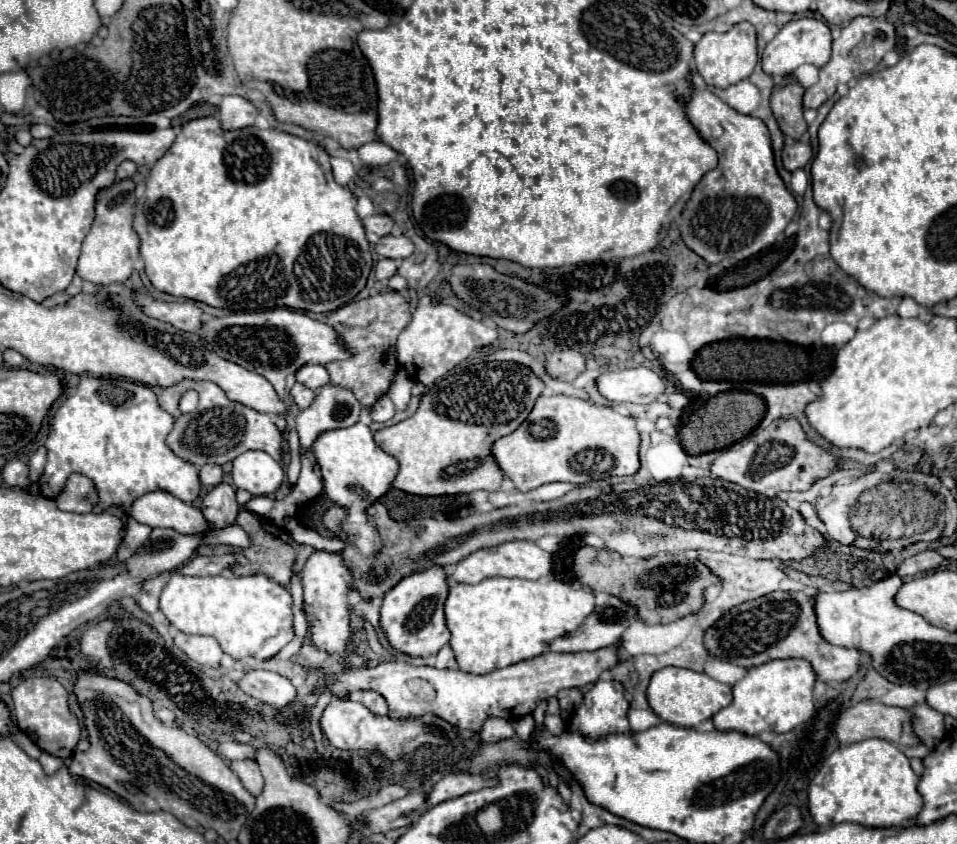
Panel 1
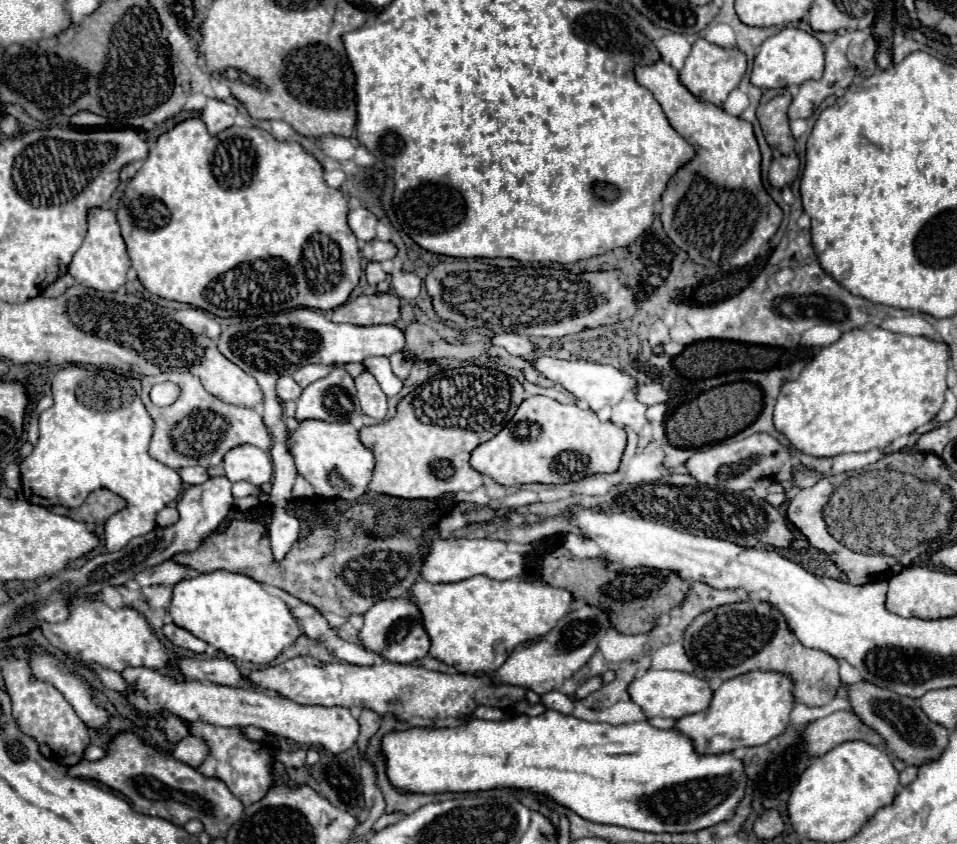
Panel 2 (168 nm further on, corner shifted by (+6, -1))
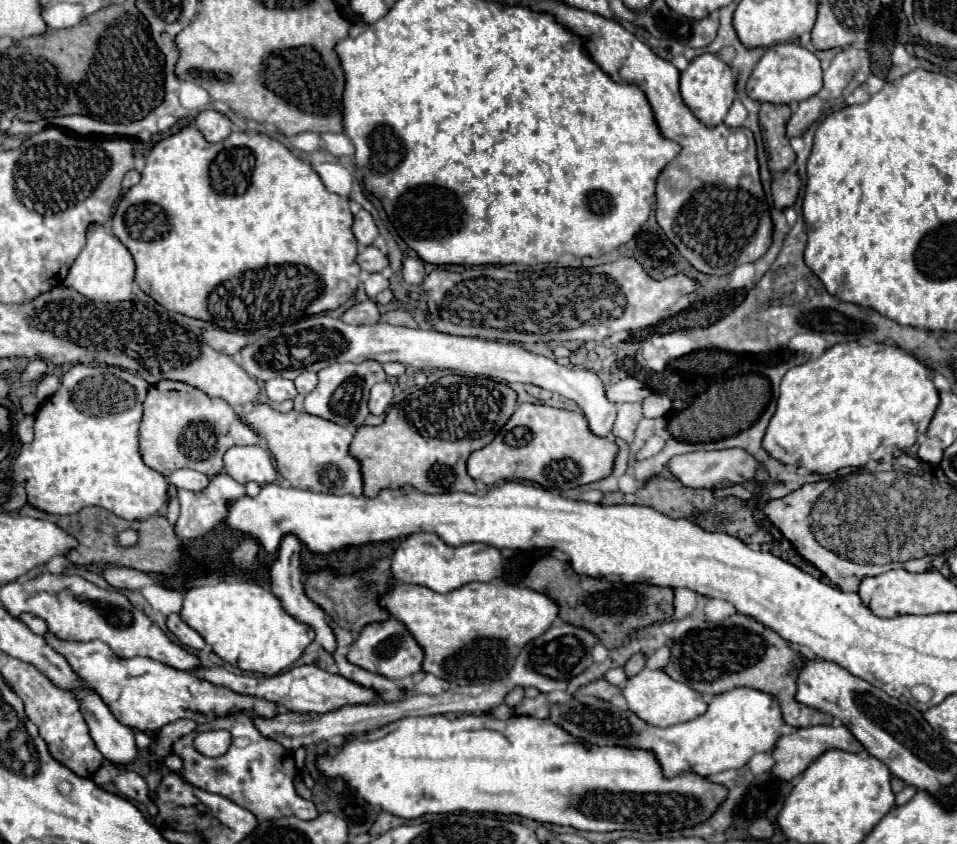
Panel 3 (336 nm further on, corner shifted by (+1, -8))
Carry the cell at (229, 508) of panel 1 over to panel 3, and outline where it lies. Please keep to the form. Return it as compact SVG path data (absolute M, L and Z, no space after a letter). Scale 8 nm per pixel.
M227 473L215 475L199 493L179 489L177 499L181 503L181 515L177 521L177 535L181 539L195 539L209 533L223 521L227 511L225 501L237 499L243 493L245 487Z

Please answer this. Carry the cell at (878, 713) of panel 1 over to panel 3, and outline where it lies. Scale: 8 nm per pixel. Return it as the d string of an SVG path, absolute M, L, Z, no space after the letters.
M817 725L817 727L805 727L805 729L795 729L791 735L781 737L775 743L773 749L773 759L775 765L771 767L771 777L779 779L779 781L791 781L797 775L801 775L805 771L805 767L815 761L821 753L829 751L829 749L841 749L841 751L849 751L849 753L865 753L863 745L849 733L847 727L839 725L839 727L831 727L831 725Z

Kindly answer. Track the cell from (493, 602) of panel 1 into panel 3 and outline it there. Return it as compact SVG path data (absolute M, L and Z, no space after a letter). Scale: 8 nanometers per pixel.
M397 583L389 593L379 597L379 607L401 621L415 637L425 653L423 671L447 679L455 685L477 685L503 677L511 669L521 647L525 647L525 643L537 635L545 633L557 619L557 605L547 595L541 595L529 587L513 587L507 583L467 583L445 595L435 593L423 585Z

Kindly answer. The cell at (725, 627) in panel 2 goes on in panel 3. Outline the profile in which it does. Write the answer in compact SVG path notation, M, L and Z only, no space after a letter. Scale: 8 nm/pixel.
M735 613L723 621L705 621L701 627L689 631L685 637L669 645L671 657L663 671L701 695L719 695L735 687L751 687L773 695L779 701L783 721L791 727L813 727L831 725L833 717L817 709L801 705L795 701L797 691L797 667L801 667L801 653L793 651L785 641L769 631L763 623L753 621L747 615Z

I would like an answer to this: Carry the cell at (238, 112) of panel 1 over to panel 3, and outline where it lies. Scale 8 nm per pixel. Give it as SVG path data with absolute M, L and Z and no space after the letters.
M205 109L201 111L197 117L195 117L195 125L197 129L203 133L203 137L209 141L209 143L219 143L221 139L225 139L231 129L233 129L233 123L229 121L229 117L225 117L223 113L219 111L213 111L213 109Z

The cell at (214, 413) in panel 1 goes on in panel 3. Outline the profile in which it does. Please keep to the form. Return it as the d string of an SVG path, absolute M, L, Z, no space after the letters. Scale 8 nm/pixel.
M159 381L157 385L149 387L149 393L143 401L143 421L139 427L139 451L141 451L143 463L159 471L161 475L169 477L175 469L187 467L187 469L205 473L207 477L215 477L223 471L223 453L229 447L257 445L257 443L261 443L259 435L253 429L245 427L239 415L223 399L211 399L201 389L181 381Z

